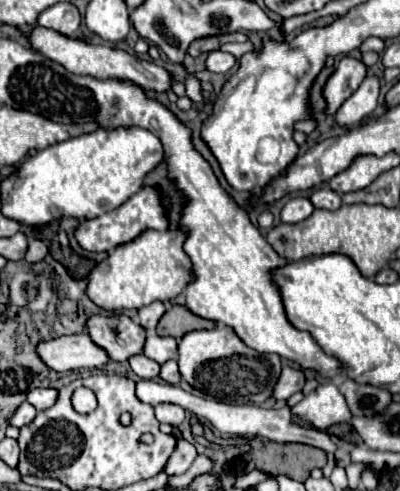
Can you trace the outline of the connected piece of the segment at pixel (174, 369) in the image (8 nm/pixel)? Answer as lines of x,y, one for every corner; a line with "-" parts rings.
169,360
169,362
165,362
163,366
161,366
161,374
159,374
165,382
169,382
169,384
177,384
179,380
181,380
181,374
179,374
179,366
177,366
177,362
175,360

